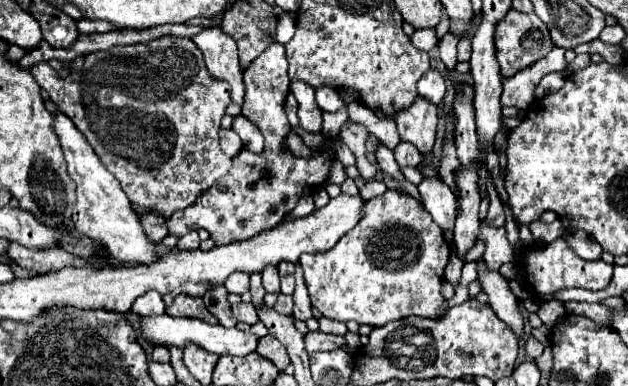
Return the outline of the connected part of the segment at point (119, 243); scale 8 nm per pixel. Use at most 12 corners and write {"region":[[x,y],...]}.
{"region":[[53,115],[77,185],[73,223],[117,265],[159,261],[119,181]]}

